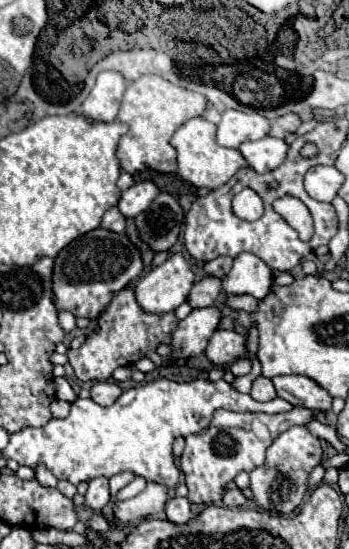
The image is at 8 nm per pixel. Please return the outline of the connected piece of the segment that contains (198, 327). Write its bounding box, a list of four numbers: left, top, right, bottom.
[157,306,221,358]

